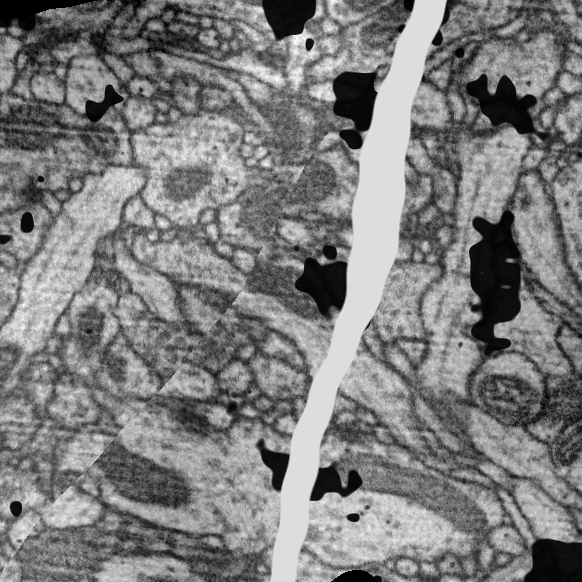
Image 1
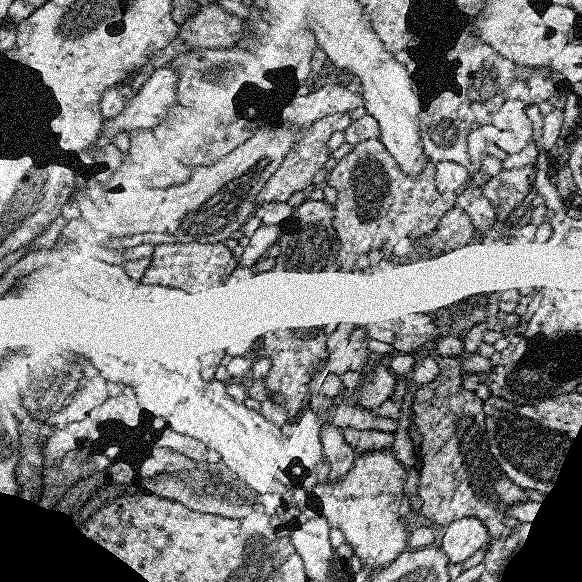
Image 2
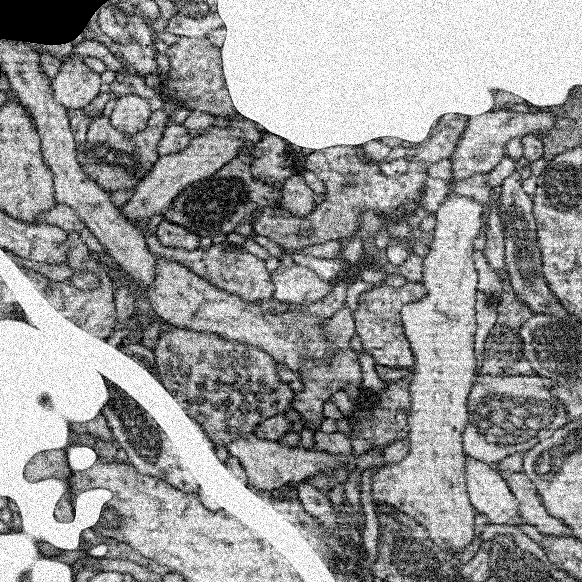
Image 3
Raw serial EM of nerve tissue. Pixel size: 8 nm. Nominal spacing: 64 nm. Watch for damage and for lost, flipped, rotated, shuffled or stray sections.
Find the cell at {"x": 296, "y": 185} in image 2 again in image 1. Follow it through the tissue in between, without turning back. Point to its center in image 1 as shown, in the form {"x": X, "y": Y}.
{"x": 197, "y": 263}

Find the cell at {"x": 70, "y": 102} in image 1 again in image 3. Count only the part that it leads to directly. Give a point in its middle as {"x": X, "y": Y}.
{"x": 132, "y": 115}

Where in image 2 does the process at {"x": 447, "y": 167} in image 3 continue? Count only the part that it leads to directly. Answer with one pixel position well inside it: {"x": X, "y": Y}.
{"x": 341, "y": 460}

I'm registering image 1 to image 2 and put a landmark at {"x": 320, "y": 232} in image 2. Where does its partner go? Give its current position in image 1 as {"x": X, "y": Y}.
{"x": 244, "y": 211}

